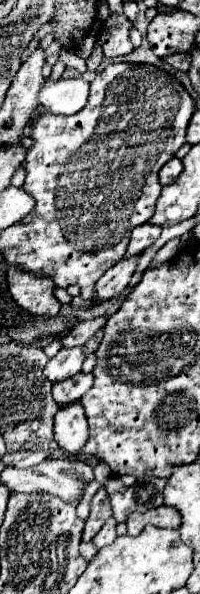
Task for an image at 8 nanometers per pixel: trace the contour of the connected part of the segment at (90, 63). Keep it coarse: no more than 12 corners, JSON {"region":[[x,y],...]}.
{"region":[[95,44],[85,60],[87,70],[96,72],[103,60],[100,45]]}

